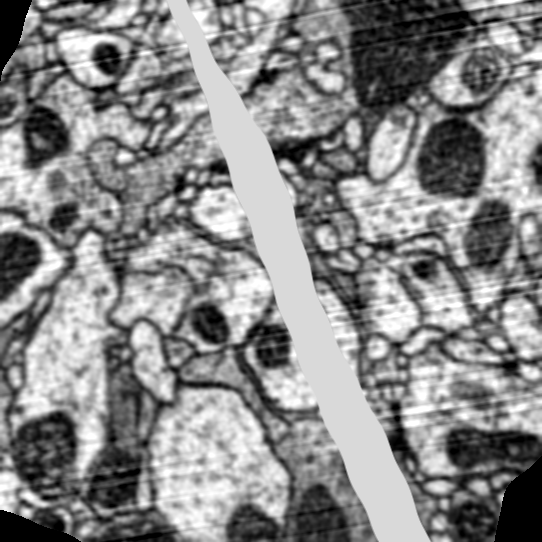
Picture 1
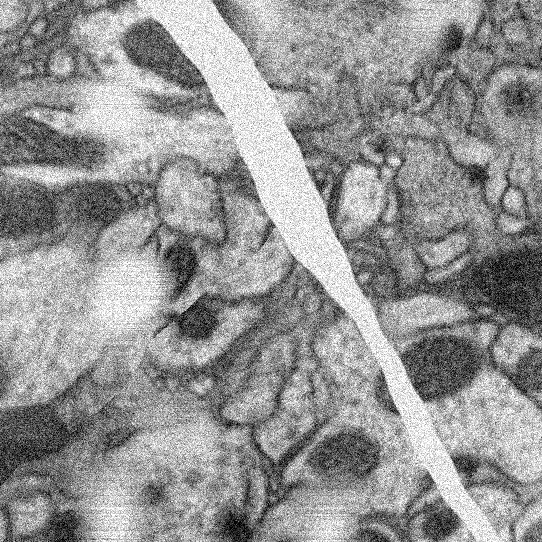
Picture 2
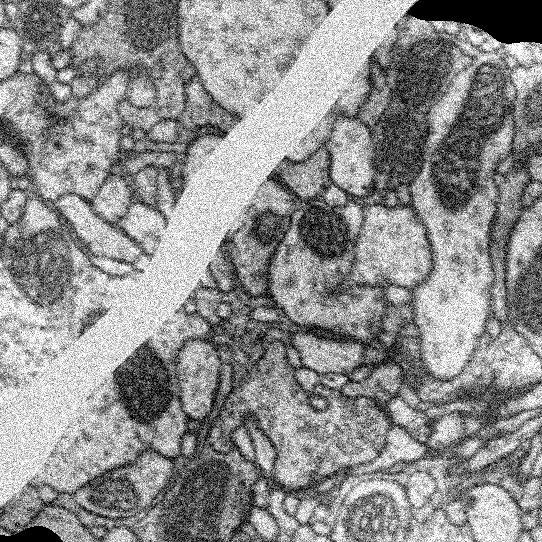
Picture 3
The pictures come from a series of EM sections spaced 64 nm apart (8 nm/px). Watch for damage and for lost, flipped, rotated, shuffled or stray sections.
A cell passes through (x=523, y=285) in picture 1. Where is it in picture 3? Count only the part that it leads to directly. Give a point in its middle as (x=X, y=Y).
(x=13, y=207)

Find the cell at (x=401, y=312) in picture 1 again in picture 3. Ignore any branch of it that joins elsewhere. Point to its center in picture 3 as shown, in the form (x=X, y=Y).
(x=115, y=197)

